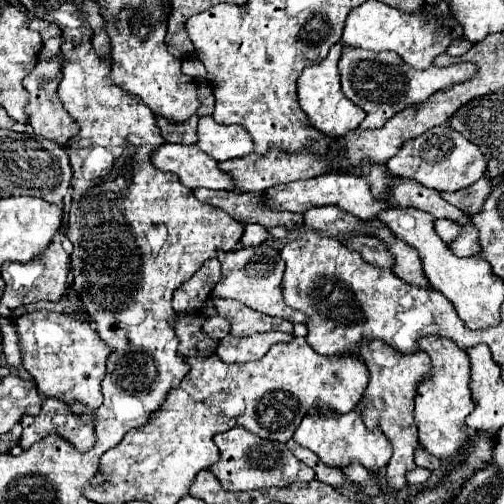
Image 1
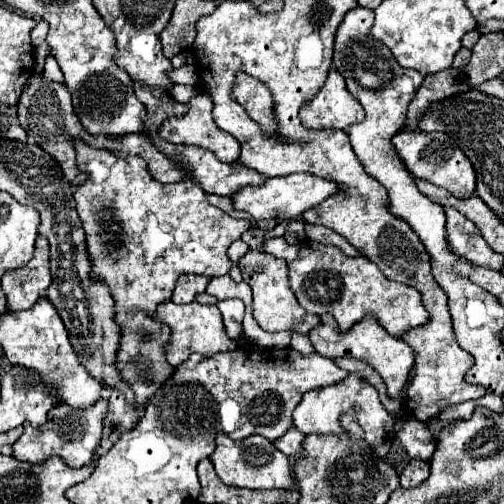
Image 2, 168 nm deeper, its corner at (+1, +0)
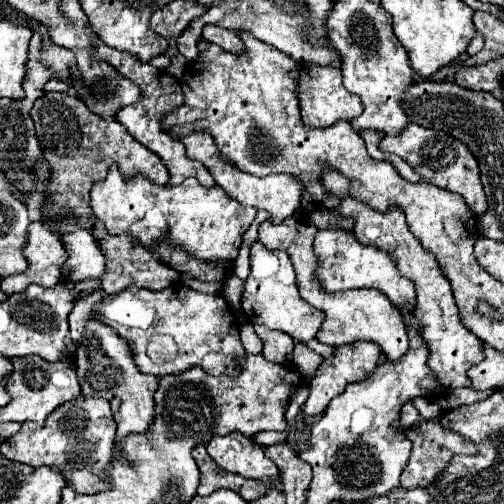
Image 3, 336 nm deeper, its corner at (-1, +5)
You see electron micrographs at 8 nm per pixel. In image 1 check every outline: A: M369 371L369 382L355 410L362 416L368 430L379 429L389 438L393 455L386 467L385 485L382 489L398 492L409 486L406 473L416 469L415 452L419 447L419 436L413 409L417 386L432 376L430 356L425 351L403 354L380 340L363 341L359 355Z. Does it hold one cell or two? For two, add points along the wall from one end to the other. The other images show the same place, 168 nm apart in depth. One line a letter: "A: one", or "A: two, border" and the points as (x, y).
A: one

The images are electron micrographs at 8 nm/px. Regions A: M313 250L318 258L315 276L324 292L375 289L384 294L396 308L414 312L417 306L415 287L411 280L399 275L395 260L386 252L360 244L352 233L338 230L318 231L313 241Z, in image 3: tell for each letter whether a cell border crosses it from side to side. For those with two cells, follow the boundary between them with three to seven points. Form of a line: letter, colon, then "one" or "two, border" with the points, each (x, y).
A: one

